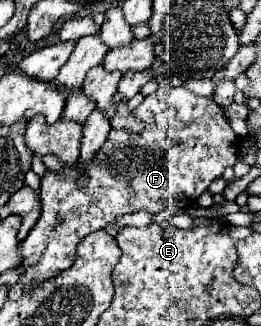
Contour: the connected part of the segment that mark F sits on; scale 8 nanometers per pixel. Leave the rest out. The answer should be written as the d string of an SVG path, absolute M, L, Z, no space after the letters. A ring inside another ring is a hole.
M164 79L158 84L158 97L151 94L134 110L137 119L144 122L144 131L132 133L132 131L118 131L112 129L110 137L102 145L102 151L94 157L94 163L86 167L86 187L78 187L74 183L74 175L78 175L78 165L64 167L62 171L46 171L42 177L40 187L40 199L42 199L42 215L38 223L32 227L28 237L20 243L20 253L24 257L22 267L26 267L24 277L20 279L20 285L26 289L32 287L32 283L38 283L40 279L50 279L58 275L58 271L68 269L76 259L76 247L78 243L98 231L104 229L110 221L114 221L120 215L136 213L136 211L148 211L148 213L160 213L168 209L171 214L181 208L196 203L196 199L210 187L214 179L218 179L226 167L232 167L238 159L240 151L240 139L230 127L230 121L224 115L224 109L216 105L212 97L198 97L190 93L186 87L170 87L169 79ZM60 217L60 225L54 229L54 221Z

